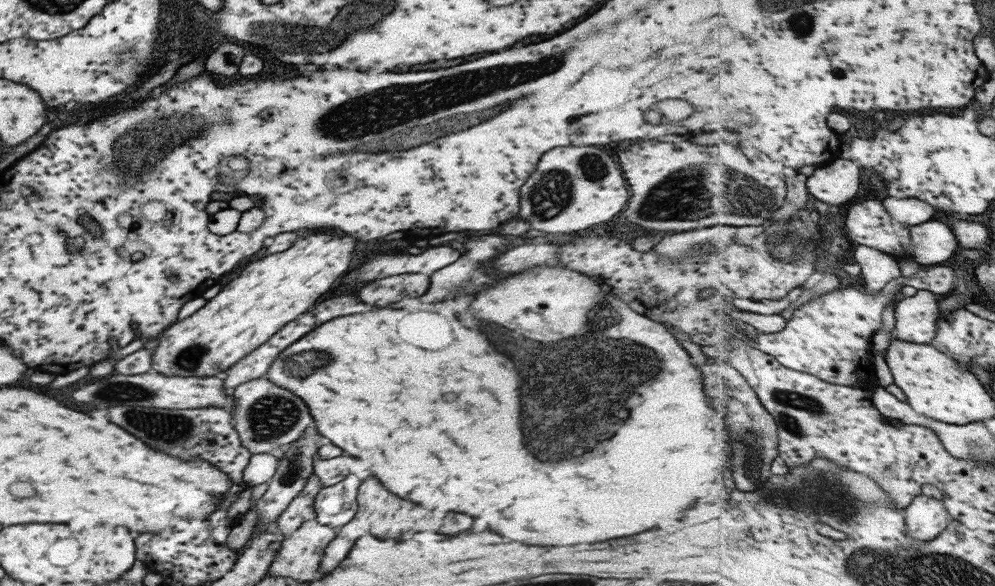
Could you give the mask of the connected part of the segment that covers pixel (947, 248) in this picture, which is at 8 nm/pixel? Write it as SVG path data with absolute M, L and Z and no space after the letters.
M940 220L913 227L913 252L911 256L923 266L940 265L955 256L961 242L954 228Z

